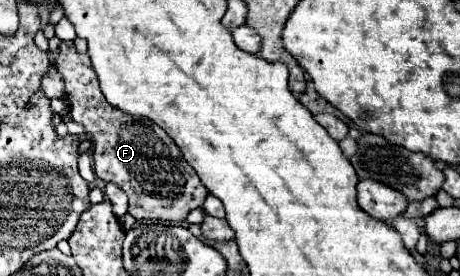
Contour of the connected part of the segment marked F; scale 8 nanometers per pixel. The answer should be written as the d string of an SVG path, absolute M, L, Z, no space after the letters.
M61 43L55 67L65 83L69 115L73 107L73 121L87 129L93 141L93 171L103 181L117 183L129 197L129 213L137 221L177 223L185 221L187 213L199 207L209 195L193 167L177 153L177 147L167 143L167 133L145 117L131 117L103 99L97 75L87 59L73 43Z

